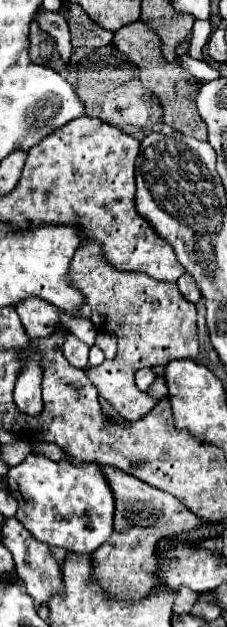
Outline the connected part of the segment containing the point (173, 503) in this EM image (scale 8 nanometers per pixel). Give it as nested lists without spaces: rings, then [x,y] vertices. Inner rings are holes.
[[[100,466],[108,486],[112,488],[116,510],[114,510],[114,532],[112,536],[98,546],[94,556],[94,578],[102,582],[108,596],[114,598],[142,598],[152,588],[152,572],[156,566],[154,558],[154,544],[160,542],[164,536],[174,536],[188,532],[192,528],[204,526],[208,522],[190,514],[190,510],[178,502],[172,494],[152,488],[150,484],[122,472],[114,470],[112,466]]]

